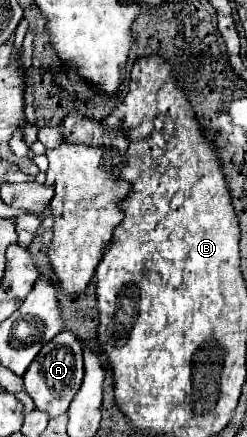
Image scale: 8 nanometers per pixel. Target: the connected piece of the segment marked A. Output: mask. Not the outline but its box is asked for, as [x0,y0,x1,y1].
[22,331,84,417]

